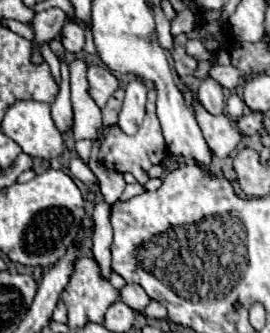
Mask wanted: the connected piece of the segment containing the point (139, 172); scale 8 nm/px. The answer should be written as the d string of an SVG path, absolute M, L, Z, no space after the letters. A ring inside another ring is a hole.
M150 89L150 97L146 104L146 119L142 121L138 133L136 135L126 135L118 125L108 127L108 133L106 133L104 143L100 147L100 153L98 153L98 161L104 163L108 169L114 169L114 171L120 171L120 173L130 171L136 177L136 181L146 183L148 181L146 169L160 163L164 157L166 157L166 143L164 143L164 137L162 137L160 121L156 117L156 89Z

